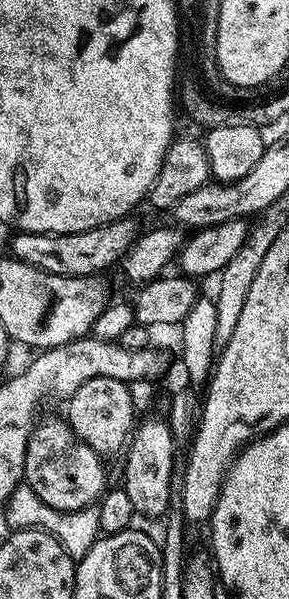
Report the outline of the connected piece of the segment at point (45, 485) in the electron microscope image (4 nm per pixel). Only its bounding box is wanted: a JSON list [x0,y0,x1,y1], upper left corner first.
[24,417,105,510]

